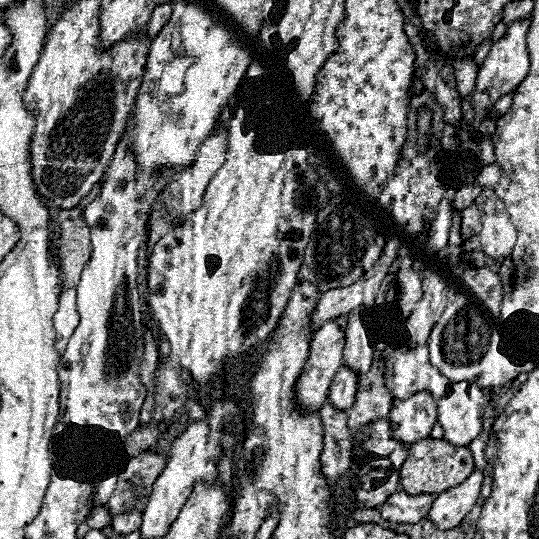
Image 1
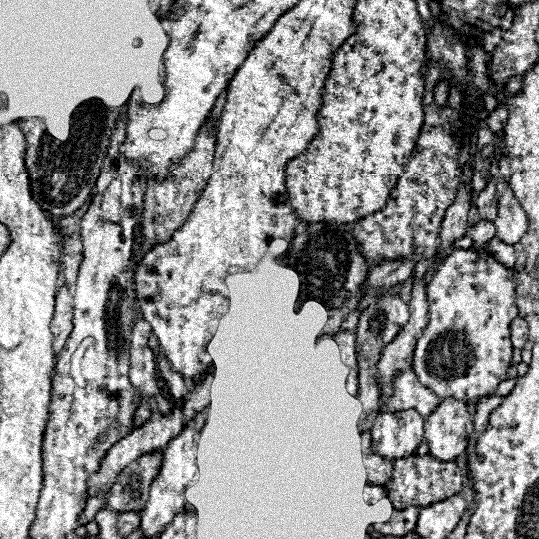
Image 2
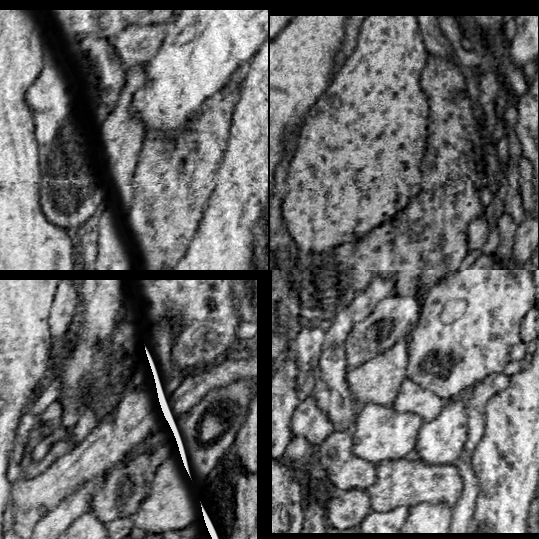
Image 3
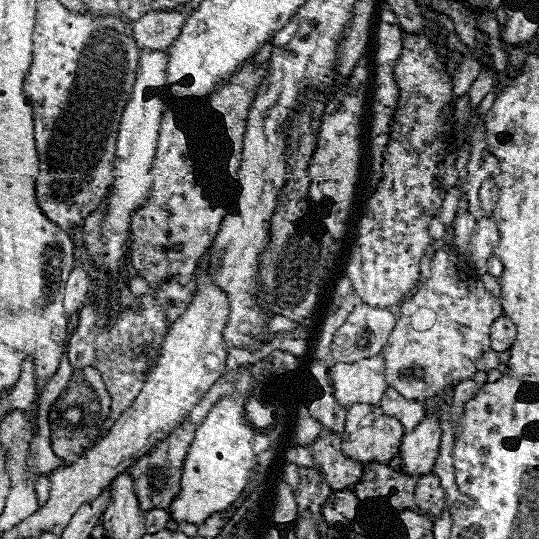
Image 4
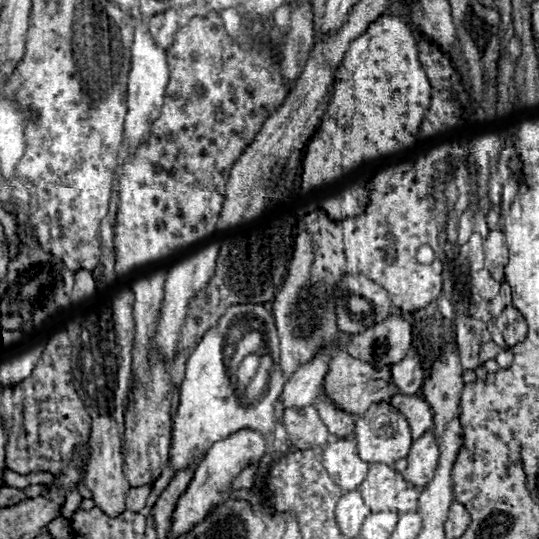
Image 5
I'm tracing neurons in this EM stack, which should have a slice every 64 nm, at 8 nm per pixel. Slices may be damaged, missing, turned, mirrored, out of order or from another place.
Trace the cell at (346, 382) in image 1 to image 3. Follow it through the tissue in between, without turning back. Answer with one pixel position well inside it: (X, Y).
(309, 421)

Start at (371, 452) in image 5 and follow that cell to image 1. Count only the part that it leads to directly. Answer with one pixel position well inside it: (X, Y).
(413, 420)

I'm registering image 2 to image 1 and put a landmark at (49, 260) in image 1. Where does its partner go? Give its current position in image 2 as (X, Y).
(44, 265)

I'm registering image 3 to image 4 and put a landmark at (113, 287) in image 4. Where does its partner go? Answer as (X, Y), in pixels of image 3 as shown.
(106, 292)

